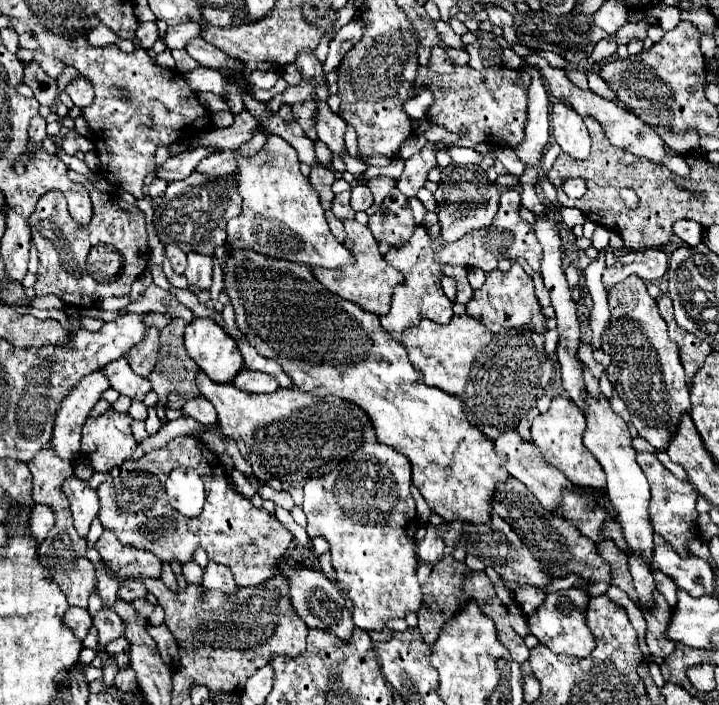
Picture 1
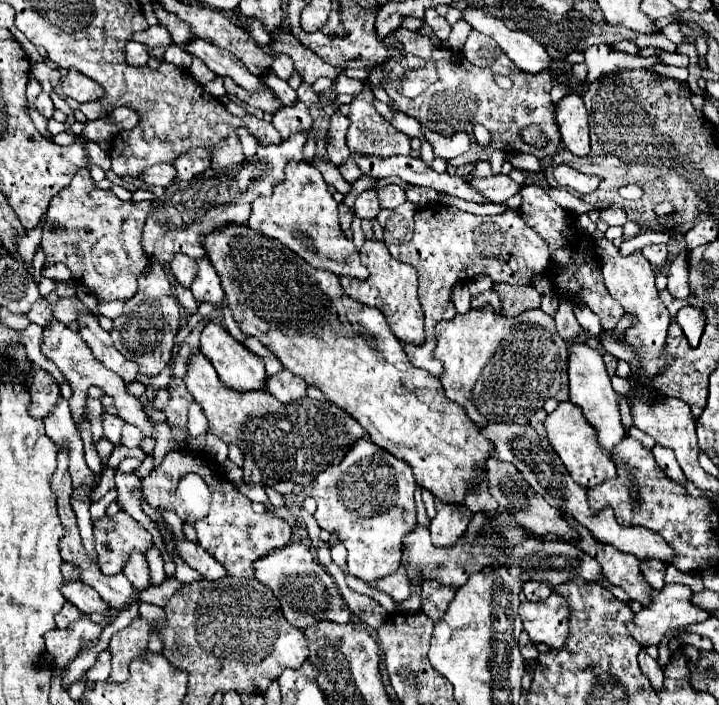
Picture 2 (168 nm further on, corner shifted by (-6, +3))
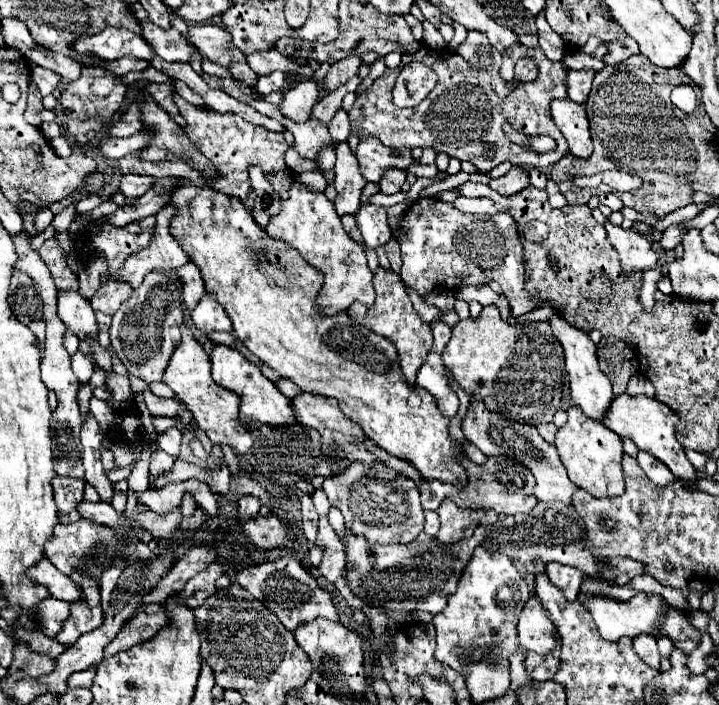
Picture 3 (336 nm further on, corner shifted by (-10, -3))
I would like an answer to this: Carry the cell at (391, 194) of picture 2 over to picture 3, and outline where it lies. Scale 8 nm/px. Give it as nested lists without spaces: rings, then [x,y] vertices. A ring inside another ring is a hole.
[[[390,167],[390,171],[386,171],[386,175],[380,179],[380,189],[382,193],[398,193],[404,181],[406,181],[406,171]]]

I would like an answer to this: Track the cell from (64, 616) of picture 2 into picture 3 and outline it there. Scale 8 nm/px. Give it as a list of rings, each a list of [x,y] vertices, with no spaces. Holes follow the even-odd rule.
[[[48,597],[46,601],[42,601],[38,605],[38,611],[42,611],[42,627],[38,627],[38,629],[48,637],[56,637],[58,631],[62,629],[62,623],[70,615],[70,603]]]

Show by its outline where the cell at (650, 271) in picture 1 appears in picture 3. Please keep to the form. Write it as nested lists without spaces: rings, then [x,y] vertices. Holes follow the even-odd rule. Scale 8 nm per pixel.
[[[670,225],[668,229],[664,229],[662,233],[662,239],[660,239],[660,245],[664,249],[674,249],[682,239],[682,229],[678,225]]]

